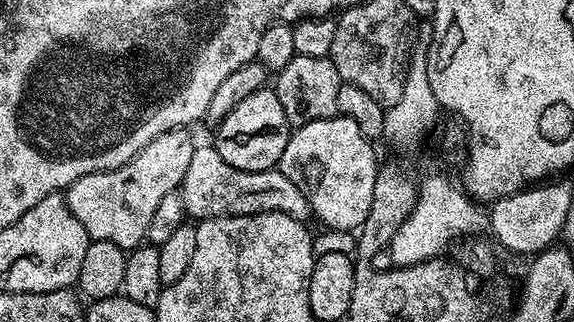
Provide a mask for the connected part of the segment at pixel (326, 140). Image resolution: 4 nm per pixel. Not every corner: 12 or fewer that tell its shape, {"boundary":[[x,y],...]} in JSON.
{"boundary":[[346,115],[296,128],[279,170],[356,232],[379,160]]}

